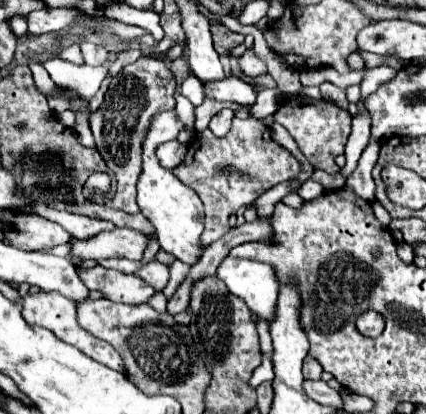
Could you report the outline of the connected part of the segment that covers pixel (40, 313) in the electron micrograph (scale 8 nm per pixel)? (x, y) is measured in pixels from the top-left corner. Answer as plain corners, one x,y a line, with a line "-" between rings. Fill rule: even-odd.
36,293
36,295
26,295
24,297
24,311
22,311
24,319
30,323
30,325
40,325
40,327
46,327
50,329
56,337
60,337
64,343
70,343
74,347
78,347
82,353
86,353
88,357
92,357
94,361
114,369
114,371
124,371
124,361
122,357
118,355
118,351
112,349
112,345
96,339
94,335
90,335
86,329
82,329
76,321
76,305
74,301
62,297
60,293

